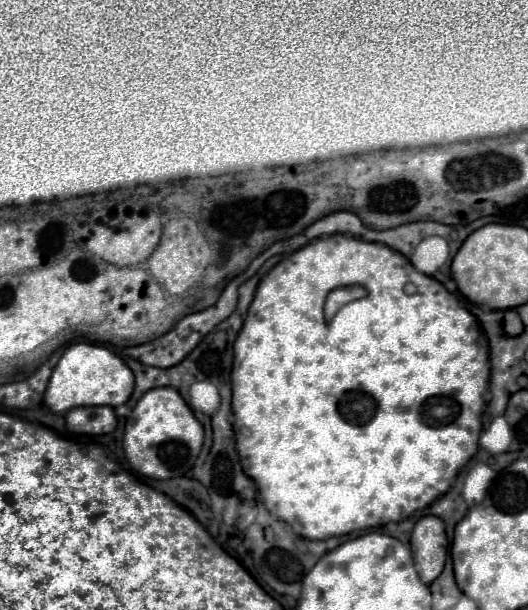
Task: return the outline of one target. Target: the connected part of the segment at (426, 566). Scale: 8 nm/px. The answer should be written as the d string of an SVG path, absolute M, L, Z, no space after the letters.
M423 516L411 534L411 552L423 584L431 584L443 570L447 558L445 524L437 516Z

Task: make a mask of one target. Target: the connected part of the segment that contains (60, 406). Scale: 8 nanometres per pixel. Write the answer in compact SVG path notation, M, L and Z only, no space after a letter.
M71 344L57 362L49 386L45 390L45 404L55 414L65 414L77 406L121 406L129 400L135 388L131 368L105 346L97 344Z

